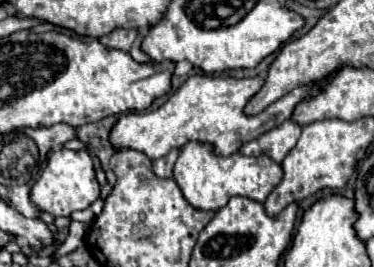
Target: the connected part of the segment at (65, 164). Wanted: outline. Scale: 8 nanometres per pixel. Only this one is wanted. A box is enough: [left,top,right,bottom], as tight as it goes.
[30,148,100,218]

